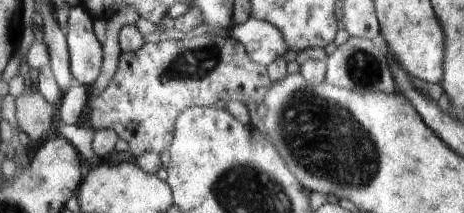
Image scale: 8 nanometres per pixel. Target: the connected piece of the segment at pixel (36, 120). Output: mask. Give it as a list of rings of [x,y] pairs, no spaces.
[[[33,88],[16,100],[17,118],[20,129],[27,133],[32,141],[44,143],[52,129],[53,116],[56,113],[44,93]]]

